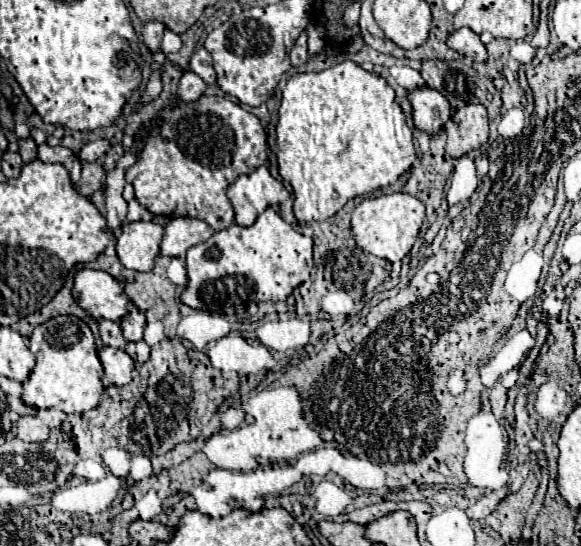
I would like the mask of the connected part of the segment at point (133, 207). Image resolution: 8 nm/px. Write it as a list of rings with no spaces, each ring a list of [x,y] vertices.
[[[130,200],[130,202],[128,202],[128,214],[126,214],[124,224],[138,222],[138,220],[152,220],[152,218],[154,218],[154,216],[152,216],[144,206],[140,206],[136,200]]]

